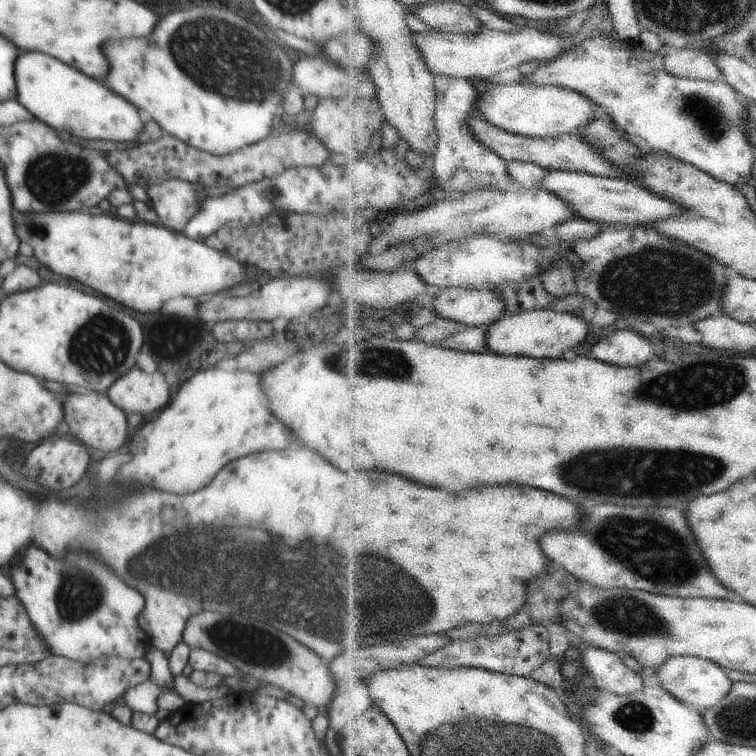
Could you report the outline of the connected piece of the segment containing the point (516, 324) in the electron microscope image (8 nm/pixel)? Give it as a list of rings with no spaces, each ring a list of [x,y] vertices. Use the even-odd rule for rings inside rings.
[[[537,310],[520,315],[505,316],[489,326],[488,346],[500,356],[530,356],[544,360],[564,358],[569,350],[578,348],[590,336],[590,322],[581,315],[559,313],[558,311]]]

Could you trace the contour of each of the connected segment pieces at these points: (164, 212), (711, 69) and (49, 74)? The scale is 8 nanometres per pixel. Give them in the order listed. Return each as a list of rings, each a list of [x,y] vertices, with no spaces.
[[[168,178],[162,184],[148,186],[152,210],[158,214],[158,224],[182,233],[182,228],[200,210],[198,182]]]
[[[688,45],[685,49],[674,49],[666,57],[666,70],[674,76],[716,82],[724,79],[722,68],[718,68],[716,60],[702,52],[694,50]]]
[[[21,52],[14,64],[16,102],[32,116],[56,131],[65,132],[84,140],[136,142],[144,130],[146,118],[129,100],[112,92],[103,81],[94,80],[78,72],[69,64],[43,52]]]

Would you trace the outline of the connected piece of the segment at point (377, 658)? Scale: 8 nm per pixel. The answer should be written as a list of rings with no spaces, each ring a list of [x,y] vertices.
[[[433,634],[432,636],[417,636],[403,640],[399,643],[382,643],[370,645],[368,648],[344,648],[336,658],[328,660],[326,666],[330,668],[330,674],[335,683],[348,684],[349,682],[362,682],[370,675],[388,668],[398,669],[406,665],[421,663],[428,655],[438,652],[441,648],[452,644],[452,640],[444,634]]]

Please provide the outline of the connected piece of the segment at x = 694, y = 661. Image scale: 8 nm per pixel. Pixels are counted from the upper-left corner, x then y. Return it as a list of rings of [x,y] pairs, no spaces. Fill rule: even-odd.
[[[672,656],[666,664],[657,669],[657,682],[661,682],[668,692],[690,706],[708,710],[722,702],[734,688],[734,680],[726,672],[727,668],[710,659],[695,656]]]

